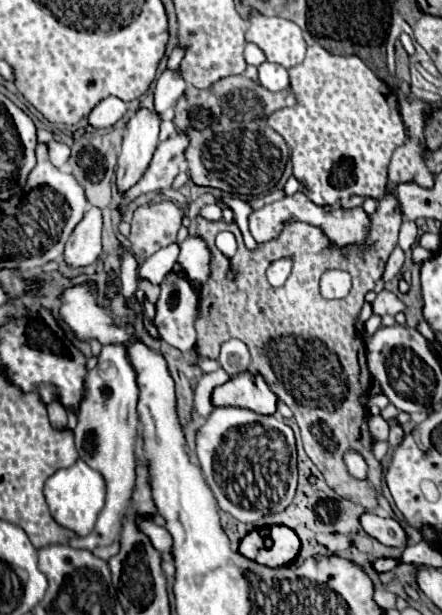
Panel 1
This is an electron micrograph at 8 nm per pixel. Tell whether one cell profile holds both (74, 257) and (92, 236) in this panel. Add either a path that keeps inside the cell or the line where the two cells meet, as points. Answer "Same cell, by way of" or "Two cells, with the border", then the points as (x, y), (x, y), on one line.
Same cell, by way of (82, 245)

